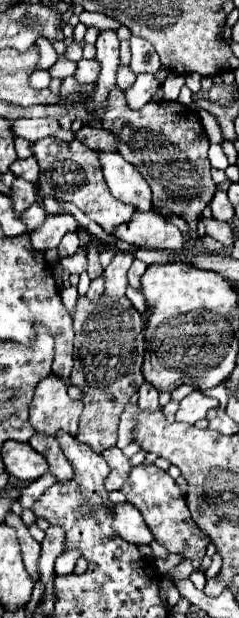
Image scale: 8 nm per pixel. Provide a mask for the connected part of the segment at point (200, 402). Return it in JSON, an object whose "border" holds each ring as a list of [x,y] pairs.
{"border":[[[193,391],[191,395],[187,395],[181,405],[179,405],[179,411],[175,415],[175,421],[183,421],[183,423],[197,423],[199,419],[205,419],[207,411],[217,407],[219,401],[217,399],[211,399],[207,395],[203,395],[201,391]]]}

